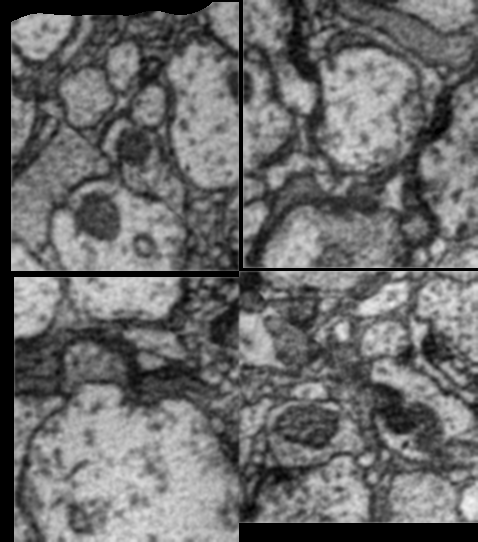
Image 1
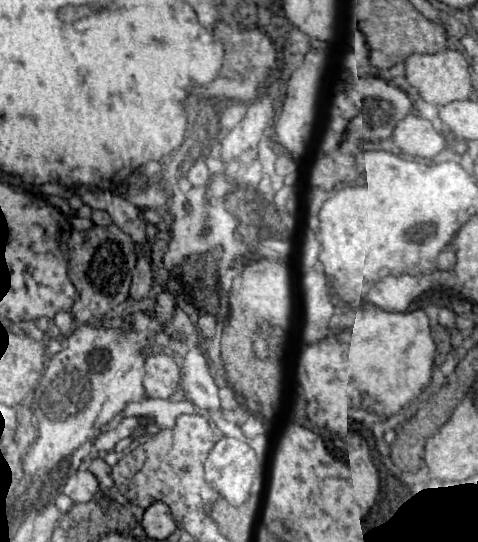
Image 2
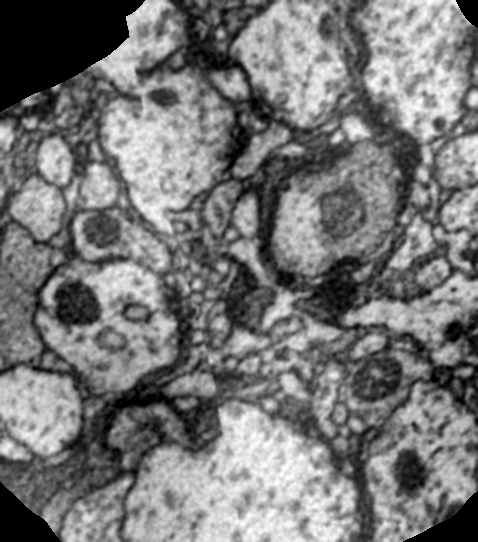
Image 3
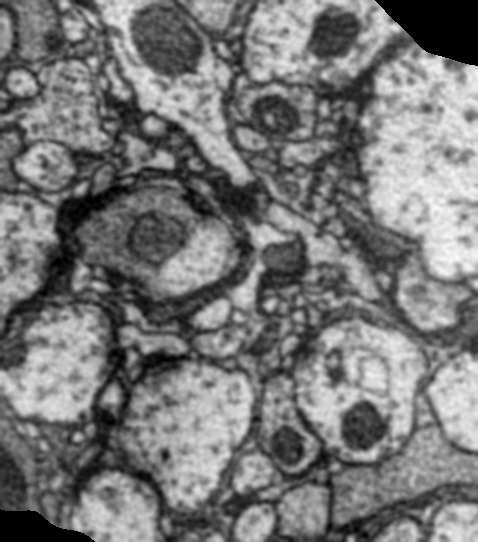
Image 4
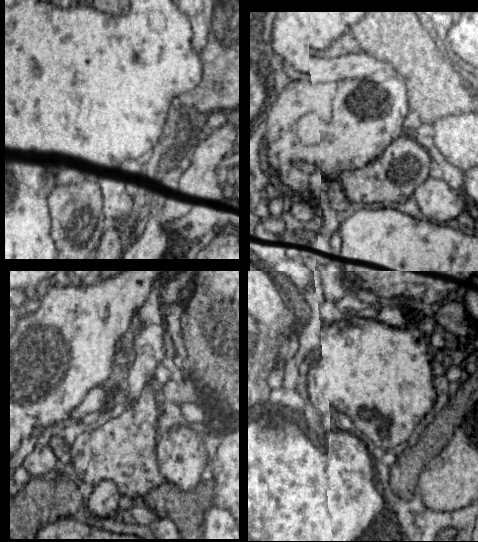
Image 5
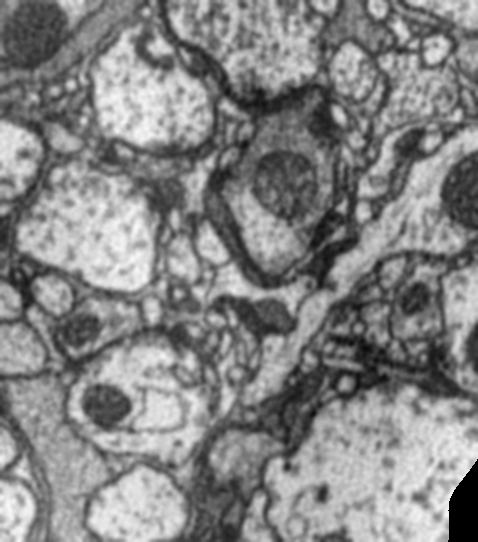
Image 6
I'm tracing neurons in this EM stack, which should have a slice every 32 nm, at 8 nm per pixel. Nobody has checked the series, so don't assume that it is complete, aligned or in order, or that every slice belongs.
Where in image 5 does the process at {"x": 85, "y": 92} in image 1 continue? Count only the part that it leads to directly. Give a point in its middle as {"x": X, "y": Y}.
{"x": 467, "y": 140}

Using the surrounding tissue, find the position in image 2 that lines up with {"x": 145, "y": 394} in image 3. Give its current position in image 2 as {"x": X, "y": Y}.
{"x": 275, "y": 90}

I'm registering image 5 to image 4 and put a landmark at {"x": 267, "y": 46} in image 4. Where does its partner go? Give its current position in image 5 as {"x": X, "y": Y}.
{"x": 15, "y": 250}

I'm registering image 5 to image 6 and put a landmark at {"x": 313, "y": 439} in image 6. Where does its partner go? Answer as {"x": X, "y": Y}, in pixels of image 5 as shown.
{"x": 153, "y": 111}

